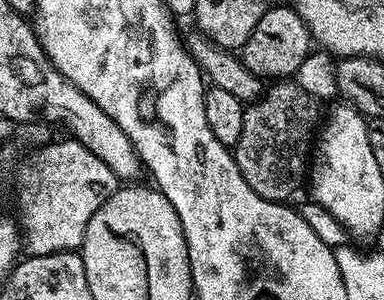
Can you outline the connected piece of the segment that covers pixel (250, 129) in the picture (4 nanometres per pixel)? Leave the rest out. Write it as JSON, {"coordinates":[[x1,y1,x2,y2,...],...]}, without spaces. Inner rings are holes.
{"coordinates":[[284,79,273,85,276,86,272,90,269,88,245,108,242,139,238,139,234,147,234,156,242,179,250,183,259,197,282,203,303,181,305,184,322,109,315,97,306,95,306,91,291,80]]}

